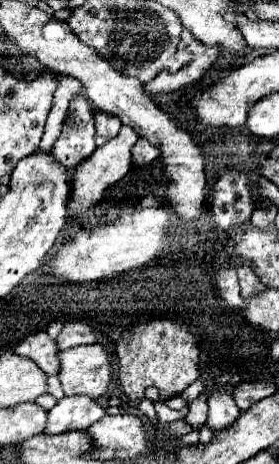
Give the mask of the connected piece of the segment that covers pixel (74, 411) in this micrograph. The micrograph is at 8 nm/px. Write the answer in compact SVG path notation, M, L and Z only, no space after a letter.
M88 395L64 397L48 411L48 425L44 433L58 435L58 433L78 431L78 429L86 431L92 423L96 423L104 415L106 411L102 409L102 405Z

